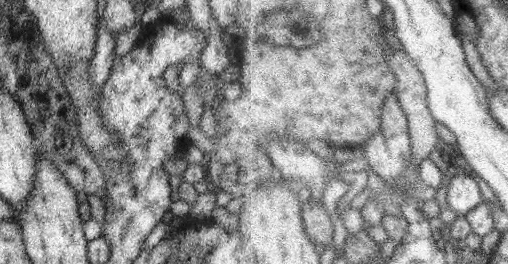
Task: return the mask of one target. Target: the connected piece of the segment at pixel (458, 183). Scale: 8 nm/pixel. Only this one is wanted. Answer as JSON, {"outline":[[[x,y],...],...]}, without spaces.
{"outline":[[[464,168],[460,174],[452,178],[447,199],[451,210],[458,217],[468,217],[485,202],[477,175]]]}

